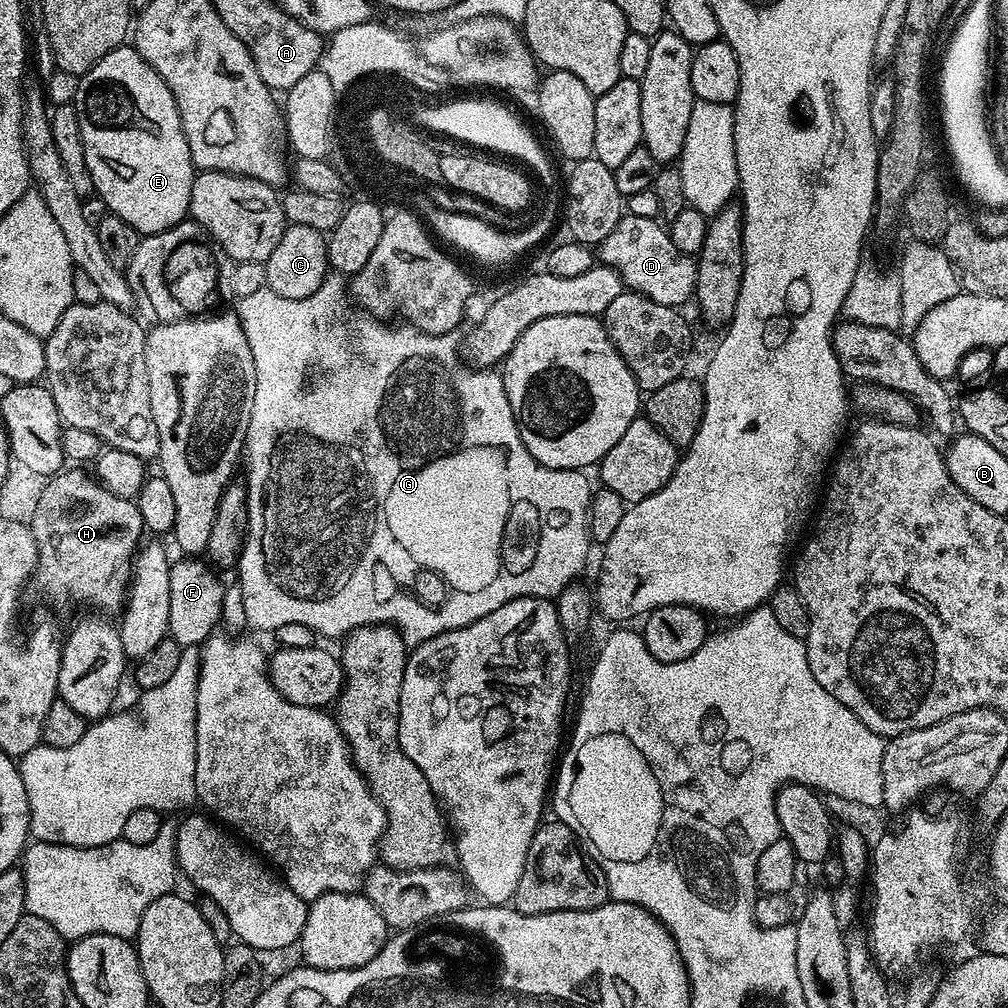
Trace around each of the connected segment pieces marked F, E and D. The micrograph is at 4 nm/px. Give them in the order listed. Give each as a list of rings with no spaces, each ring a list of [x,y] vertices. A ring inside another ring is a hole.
[[[180,558],[170,566],[170,622],[168,631],[182,648],[196,647],[215,631],[219,625],[223,608],[224,585],[219,575],[198,558]],[[203,562],[203,563],[202,563]],[[214,573],[215,574],[214,574]],[[215,626],[215,628],[214,628]]]
[[[121,46],[110,50],[110,54],[102,57],[89,72],[79,77],[75,84],[76,97],[74,97],[74,103],[76,105],[76,113],[78,114],[78,130],[82,130],[82,146],[86,154],[86,166],[90,170],[90,178],[92,179],[95,195],[102,197],[105,209],[111,215],[122,218],[122,222],[130,222],[130,226],[134,226],[134,230],[141,234],[161,232],[180,223],[181,220],[189,215],[188,207],[190,206],[190,194],[192,193],[194,165],[190,158],[190,146],[186,142],[186,134],[182,130],[178,106],[174,102],[174,94],[170,94],[166,82],[162,82],[160,75],[136,53],[135,47]]]
[[[625,214],[618,226],[610,230],[610,238],[599,244],[598,260],[601,265],[617,272],[625,289],[649,296],[654,302],[662,302],[662,306],[679,309],[680,304],[693,299],[698,264],[693,257],[682,254],[674,242],[670,242],[667,227],[660,223],[659,219]]]

